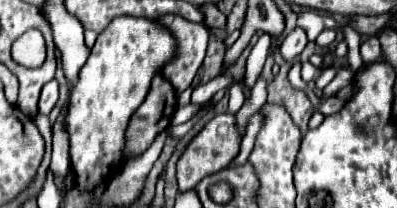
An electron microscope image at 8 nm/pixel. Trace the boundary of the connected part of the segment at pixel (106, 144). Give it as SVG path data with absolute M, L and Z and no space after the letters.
M119 16L97 36L91 56L71 90L71 108L65 120L71 142L71 168L79 190L89 192L95 184L111 178L119 170L129 116L145 100L151 78L173 56L175 38L155 20Z

